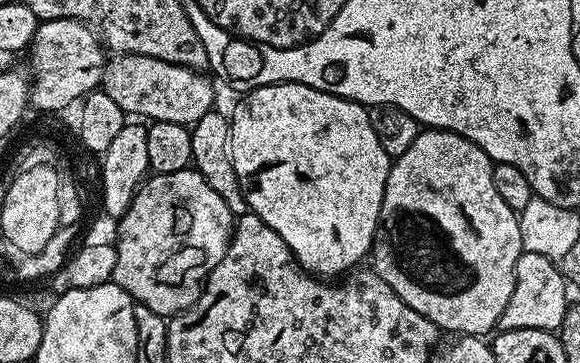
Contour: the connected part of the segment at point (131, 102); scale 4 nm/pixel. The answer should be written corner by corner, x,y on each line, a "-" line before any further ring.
119,53
111,58
106,60
103,69
101,90
109,93
109,97
113,97
113,101
117,101
117,105
121,105
128,116
142,117
157,123
173,121
190,128
216,106
216,84
210,78
207,80
208,76
204,72
144,55

